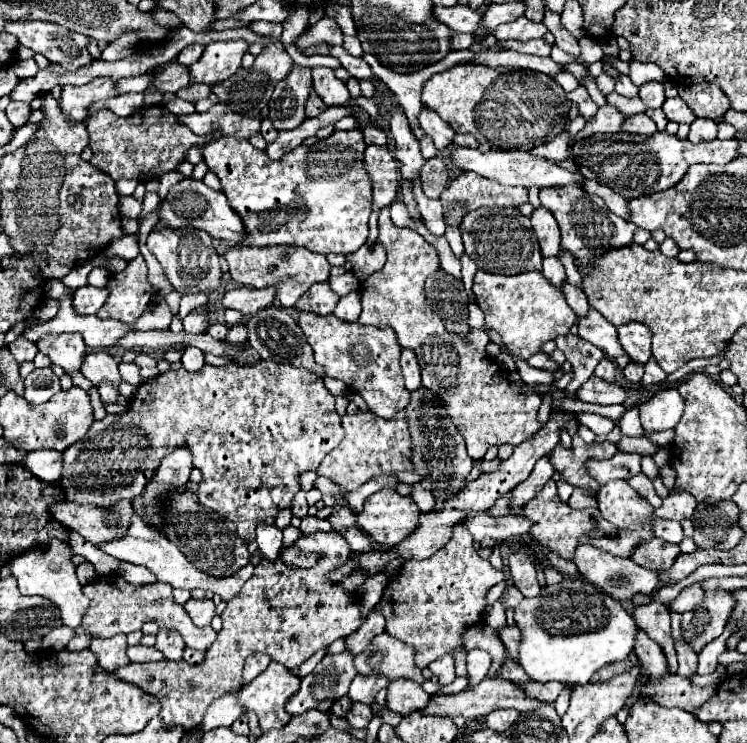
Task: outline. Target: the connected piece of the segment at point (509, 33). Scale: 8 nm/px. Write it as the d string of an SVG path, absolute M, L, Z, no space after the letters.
M520 17L518 21L512 23L502 23L498 25L492 35L498 41L508 41L508 39L516 39L516 41L528 41L528 39L536 39L536 37L544 37L546 35L546 27L540 23L534 23L526 17Z

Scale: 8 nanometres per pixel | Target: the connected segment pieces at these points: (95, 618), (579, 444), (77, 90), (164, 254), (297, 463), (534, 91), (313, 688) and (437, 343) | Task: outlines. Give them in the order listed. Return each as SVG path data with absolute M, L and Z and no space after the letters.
M112 573L108 577L102 577L102 579L96 579L94 583L84 585L82 593L90 599L90 605L84 611L80 625L94 639L108 639L108 637L114 637L120 633L128 635L132 631L142 629L144 621L150 621L150 619L154 619L158 625L178 629L180 635L184 637L184 643L192 649L206 651L210 647L210 643L214 643L214 639L216 639L216 631L210 625L196 627L192 623L192 619L188 617L188 613L184 611L184 607L180 607L172 601L172 587L166 583L132 585L132 583L124 581L118 573Z
M574 435L570 447L558 443L554 451L550 451L550 461L566 483L570 483L572 487L586 487L592 493L598 493L600 485L594 481L594 477L588 475L586 463L590 459L610 459L616 451L616 445L612 445L610 441L584 443L578 435Z
M100 77L100 79L92 79L82 87L72 87L72 85L64 87L60 107L72 121L82 123L86 121L86 115L92 103L108 97L116 97L116 95L118 95L116 81L110 77Z
M158 225L152 229L146 241L148 249L160 261L164 275L168 277L174 291L182 293L214 293L222 283L222 269L216 249L212 247L210 235L194 229L160 229Z
M258 361L256 365L252 367L240 367L236 363L230 363L226 367L214 367L214 365L204 365L198 373L190 373L186 369L180 369L180 371L166 371L166 373L160 373L158 377L154 379L148 379L144 381L134 397L130 399L130 407L124 415L106 415L102 421L94 421L92 427L88 429L88 435L82 439L82 441L76 441L72 447L68 447L64 451L64 467L62 467L62 475L58 479L58 487L64 491L66 495L66 501L72 501L72 503L86 503L86 505L96 505L96 507L114 507L116 503L120 501L132 501L134 497L138 497L146 483L154 477L160 461L172 453L174 449L178 447L186 447L190 449L192 453L192 463L196 469L202 471L202 481L198 483L198 503L216 511L220 517L224 519L230 519L234 525L236 525L236 531L238 531L238 537L244 539L246 543L254 541L254 531L256 531L256 525L258 523L266 523L266 525L274 525L276 521L276 515L278 511L282 509L290 509L292 507L292 499L294 495L300 491L300 475L306 473L306 471L316 471L318 465L322 463L322 459L334 449L340 445L344 433L342 433L342 423L340 423L340 415L336 413L334 409L334 395L324 387L322 379L312 373L312 371L306 371L302 367L292 367L292 365L286 365L286 363L274 363L274 361Z
M456 65L456 67L448 69L448 71L442 71L442 73L432 75L432 77L424 83L424 89L422 89L422 105L428 107L428 109L432 109L432 111L436 111L436 113L442 117L442 121L446 121L456 133L470 133L470 135L476 137L478 143L488 143L492 149L502 149L502 151L506 151L506 149L530 151L534 145L556 137L556 135L560 133L560 129L566 127L566 123L568 123L568 109L570 109L570 101L566 101L566 93L562 91L562 87L560 87L550 75L536 73L536 71L528 71L528 69L512 69L512 67L496 67L496 69L492 69L492 67L484 67L484 65Z
M328 653L316 669L302 679L298 695L292 697L292 701L286 705L290 715L300 715L310 709L318 711L330 711L332 703L340 697L348 695L350 681L356 677L356 669L352 663L352 653Z
M388 207L380 211L378 227L378 241L386 247L388 261L382 271L376 271L370 279L360 283L362 315L358 321L380 329L390 327L396 331L400 347L414 349L422 369L422 387L430 389L438 403L446 407L448 417L466 439L466 451L472 459L482 459L492 445L508 443L516 447L530 439L544 427L538 421L540 395L522 395L510 389L508 371L490 363L492 359L486 353L490 337L486 331L470 329L466 337L450 333L440 325L440 319L434 317L434 311L426 303L424 281L440 267L436 249L416 231L396 227L390 221Z

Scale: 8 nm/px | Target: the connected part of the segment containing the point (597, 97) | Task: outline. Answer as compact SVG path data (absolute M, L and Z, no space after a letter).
M588 75L588 79L586 79L586 89L588 89L590 97L592 97L600 107L606 105L606 97L598 91L598 87L596 87L596 83L594 83L594 77L590 77L590 75Z

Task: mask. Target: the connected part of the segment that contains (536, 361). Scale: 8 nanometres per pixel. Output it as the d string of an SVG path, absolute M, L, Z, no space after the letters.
M536 353L536 355L532 355L532 357L528 359L528 365L538 367L538 369L548 369L548 371L552 371L552 373L554 373L554 369L558 369L558 365L556 365L546 353Z

